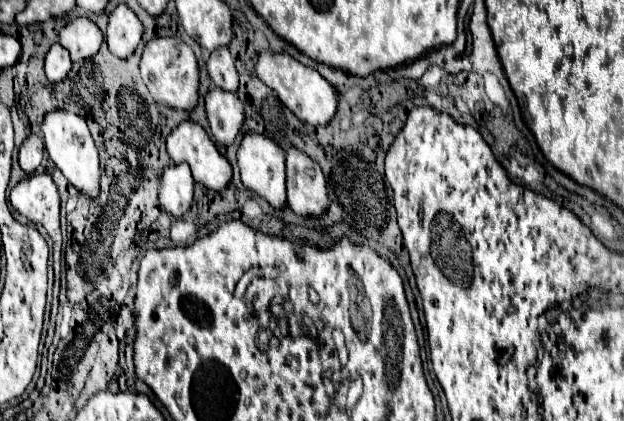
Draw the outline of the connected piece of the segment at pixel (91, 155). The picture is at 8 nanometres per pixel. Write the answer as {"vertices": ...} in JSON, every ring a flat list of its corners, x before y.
{"vertices":[[54,110,46,114,42,122,42,138,52,162,62,170,66,180,82,192,86,198,96,198,100,192,100,164,98,164,98,150,92,140,92,134,86,126,82,116,70,114,66,110]]}

